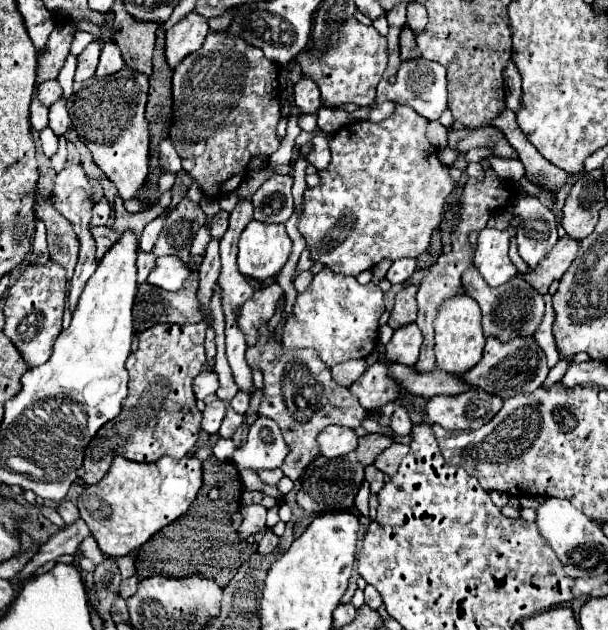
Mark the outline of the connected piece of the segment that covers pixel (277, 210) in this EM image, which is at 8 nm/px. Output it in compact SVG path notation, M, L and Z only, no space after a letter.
M291 175L269 177L253 195L253 219L261 223L285 223L293 215Z

